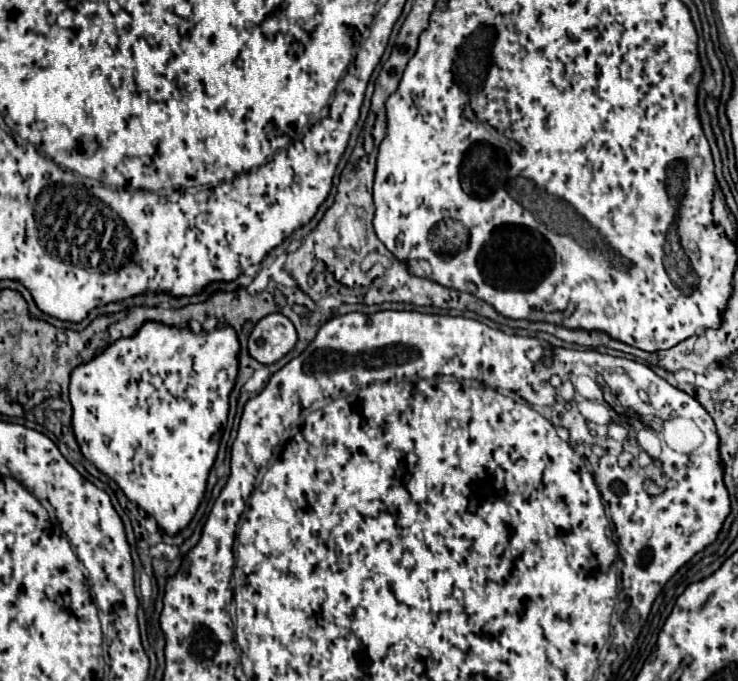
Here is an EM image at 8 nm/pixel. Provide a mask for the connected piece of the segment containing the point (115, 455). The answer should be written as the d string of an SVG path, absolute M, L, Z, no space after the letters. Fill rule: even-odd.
M147 322L141 326L141 330L133 336L133 338L121 338L115 344L111 344L103 354L99 354L97 358L93 358L87 364L81 364L73 370L71 374L71 386L69 386L69 398L71 398L71 406L73 406L73 432L75 438L81 446L83 456L95 464L95 468L103 474L107 474L111 480L117 482L117 486L125 492L125 496L131 502L137 502L149 516L153 516L159 524L159 528L163 528L167 534L177 534L179 530L183 530L191 518L197 512L197 506L205 494L205 484L207 484L207 476L209 470L215 462L217 450L219 450L219 438L221 438L221 428L227 422L227 412L229 412L229 392L235 384L235 376L237 376L237 352L239 352L239 340L237 334L231 326L221 326L215 328L211 332L201 332L201 334L193 334L191 330L181 330L181 328L171 328L171 326L163 326L163 324L155 324L155 322Z

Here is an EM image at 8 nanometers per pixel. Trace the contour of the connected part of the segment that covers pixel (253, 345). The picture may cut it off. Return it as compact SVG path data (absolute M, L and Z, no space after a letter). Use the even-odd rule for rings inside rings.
M269 314L259 320L249 336L249 356L261 364L273 364L283 358L297 342L295 326L283 314Z

